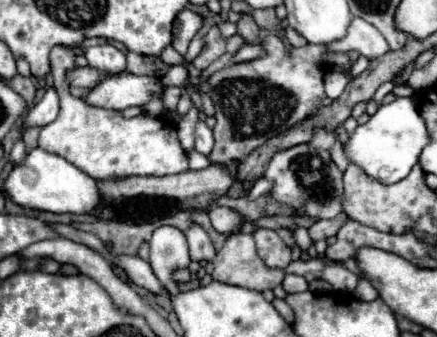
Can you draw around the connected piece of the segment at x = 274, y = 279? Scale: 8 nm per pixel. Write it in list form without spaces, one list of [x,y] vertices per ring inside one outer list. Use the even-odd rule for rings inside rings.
[[[234,234],[230,236],[222,250],[216,252],[216,258],[212,260],[214,270],[212,278],[236,284],[252,290],[268,290],[276,288],[284,280],[282,270],[270,270],[256,254],[254,236],[252,234]]]

